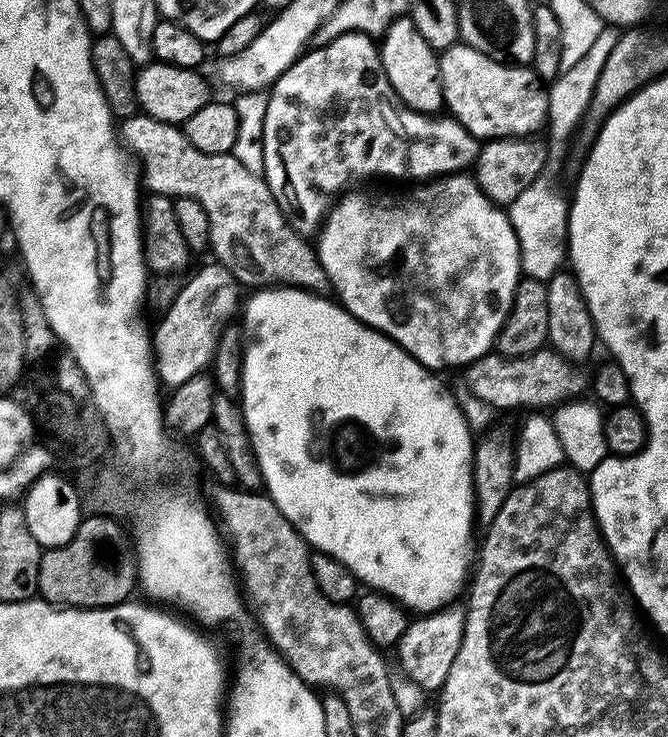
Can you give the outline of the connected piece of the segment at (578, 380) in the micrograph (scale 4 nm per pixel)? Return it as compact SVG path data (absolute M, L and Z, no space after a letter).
M551 350L532 352L529 356L501 356L489 354L478 358L463 369L463 387L474 398L493 410L499 408L532 408L528 410L552 410L565 401L573 401L585 395L590 380L579 363L559 356Z

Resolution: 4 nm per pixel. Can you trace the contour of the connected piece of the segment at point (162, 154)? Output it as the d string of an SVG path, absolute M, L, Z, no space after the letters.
M137 114L123 117L118 124L118 135L125 149L138 161L142 169L143 187L149 193L173 198L194 198L202 202L202 210L206 210L206 218L210 218L211 251L216 251L215 259L226 266L226 270L230 270L230 274L234 274L241 285L305 288L307 292L321 294L333 291L330 278L326 270L322 270L322 262L316 257L315 247L292 229L261 173L246 170L246 166L242 166L242 162L238 162L238 158L230 154L206 154L198 150L184 137L177 125L167 124L153 116Z

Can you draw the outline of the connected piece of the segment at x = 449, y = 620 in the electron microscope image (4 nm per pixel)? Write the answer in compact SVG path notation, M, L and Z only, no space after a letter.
M449 606L440 609L439 612L430 612L413 619L408 625L406 634L402 634L400 639L399 671L414 682L418 682L418 686L422 686L425 693L439 693L446 682L446 674L450 674L450 666L454 666L454 658L458 658L458 650L462 646L466 612L463 607L456 607Z

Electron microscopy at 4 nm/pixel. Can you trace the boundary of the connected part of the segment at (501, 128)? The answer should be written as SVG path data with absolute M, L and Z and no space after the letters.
M458 42L439 53L440 85L444 91L444 103L453 120L458 121L477 140L497 140L503 136L531 136L548 123L548 89L531 67L506 64L490 58L466 43Z

